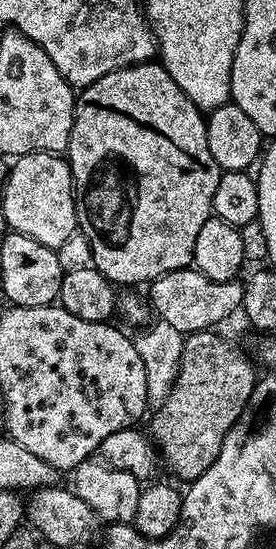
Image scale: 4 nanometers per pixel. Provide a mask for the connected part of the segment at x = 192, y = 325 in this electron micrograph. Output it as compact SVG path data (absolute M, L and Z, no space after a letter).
M182 268L151 281L148 288L151 300L149 303L152 308L154 306L159 319L183 334L209 331L241 309L244 288L245 285L237 279L225 280L224 283L216 282L198 269Z

